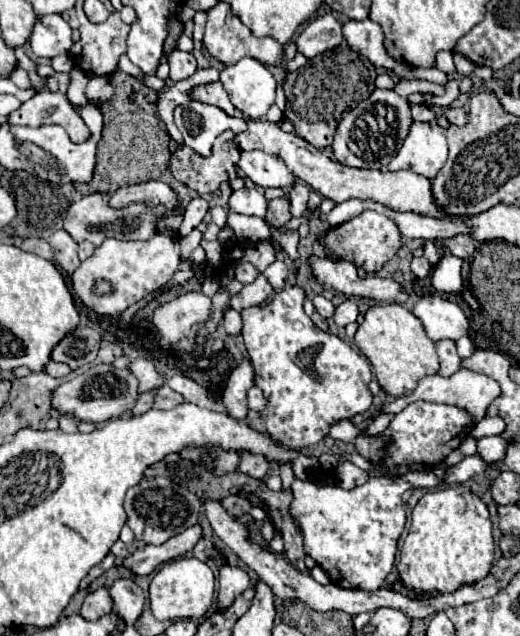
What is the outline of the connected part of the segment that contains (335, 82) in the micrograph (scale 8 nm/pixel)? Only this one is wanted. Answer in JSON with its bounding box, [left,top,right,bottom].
[282,42,374,148]

